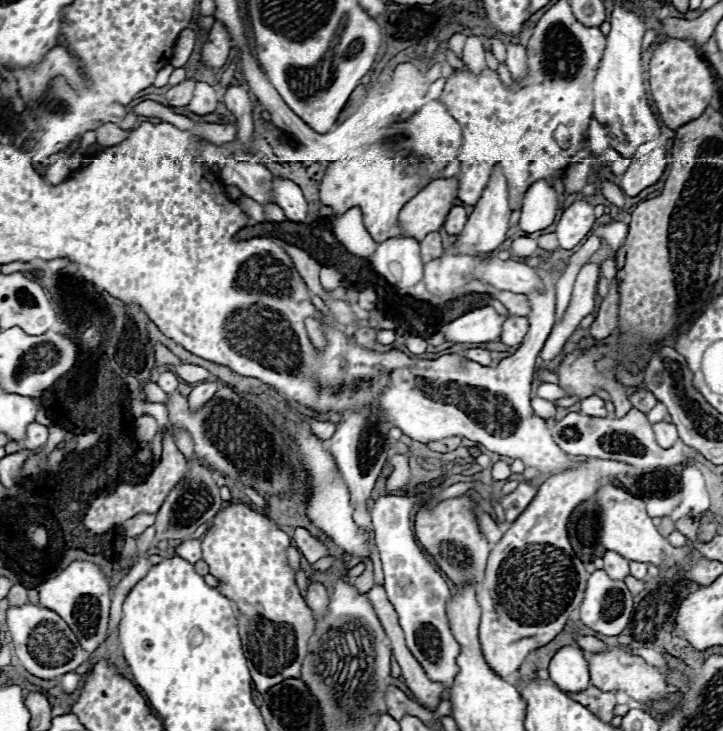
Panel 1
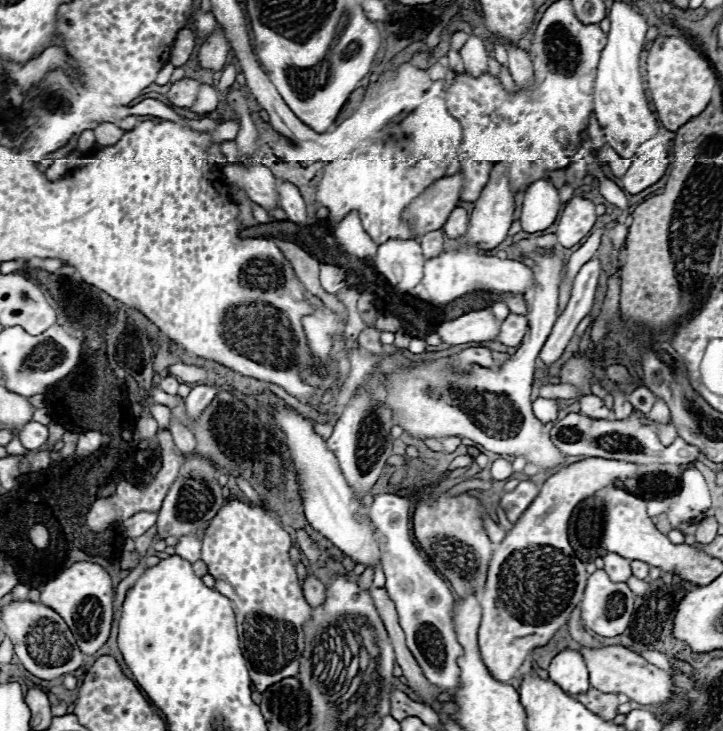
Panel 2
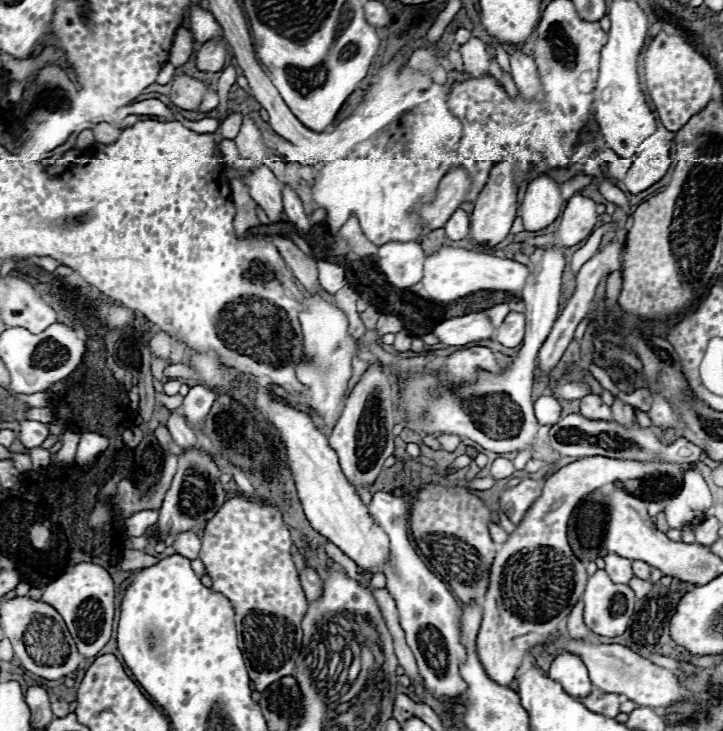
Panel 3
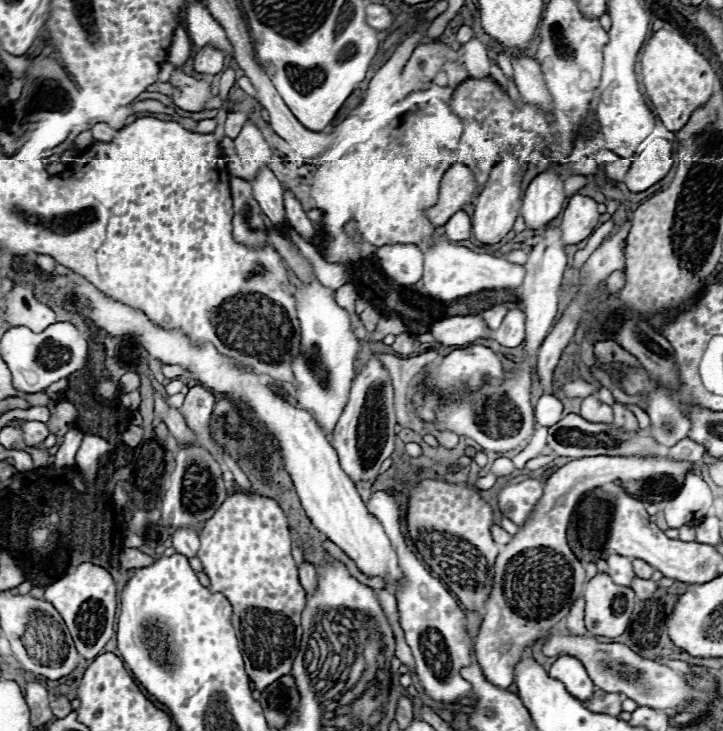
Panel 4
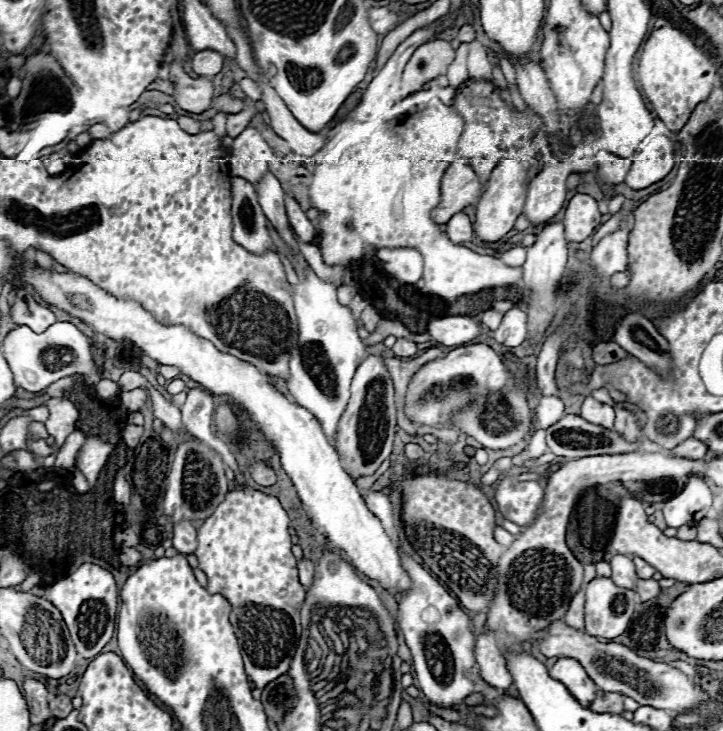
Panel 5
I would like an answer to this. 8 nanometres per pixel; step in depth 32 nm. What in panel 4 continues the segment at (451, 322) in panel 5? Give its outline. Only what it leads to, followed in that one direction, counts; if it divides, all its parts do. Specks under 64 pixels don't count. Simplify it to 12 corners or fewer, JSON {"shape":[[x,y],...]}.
{"shape":[[482,314],[434,322],[430,332],[444,346],[488,338]]}

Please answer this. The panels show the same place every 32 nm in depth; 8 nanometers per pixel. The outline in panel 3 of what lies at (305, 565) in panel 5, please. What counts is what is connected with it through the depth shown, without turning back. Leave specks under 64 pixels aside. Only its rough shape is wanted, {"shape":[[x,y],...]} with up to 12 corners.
{"shape":[[310,566],[300,582],[308,602],[322,596],[322,580]]}

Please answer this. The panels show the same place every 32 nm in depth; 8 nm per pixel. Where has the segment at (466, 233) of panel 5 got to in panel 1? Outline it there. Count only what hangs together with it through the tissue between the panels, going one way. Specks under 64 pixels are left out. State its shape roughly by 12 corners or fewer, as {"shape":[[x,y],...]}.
{"shape":[[454,206],[446,216],[444,230],[460,234],[466,220],[466,210]]}

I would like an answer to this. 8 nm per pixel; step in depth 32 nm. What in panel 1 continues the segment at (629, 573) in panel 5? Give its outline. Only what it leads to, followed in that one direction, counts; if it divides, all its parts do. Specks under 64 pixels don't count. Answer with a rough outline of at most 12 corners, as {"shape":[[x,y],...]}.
{"shape":[[606,550],[604,570],[614,580],[628,576],[628,560]]}

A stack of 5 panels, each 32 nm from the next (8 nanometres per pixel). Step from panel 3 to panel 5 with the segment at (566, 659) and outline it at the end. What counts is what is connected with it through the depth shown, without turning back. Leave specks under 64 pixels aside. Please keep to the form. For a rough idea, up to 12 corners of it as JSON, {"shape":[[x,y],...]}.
{"shape":[[558,658],[550,676],[582,706],[596,698],[596,684],[574,658]]}

